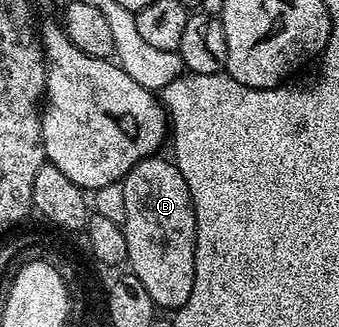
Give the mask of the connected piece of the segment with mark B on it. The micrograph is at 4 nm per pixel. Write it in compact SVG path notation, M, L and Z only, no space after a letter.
M160 154L146 157L124 177L126 220L122 227L131 275L146 286L157 309L175 310L185 304L190 290L194 290L196 215L186 178L182 178L176 163L162 157Z

